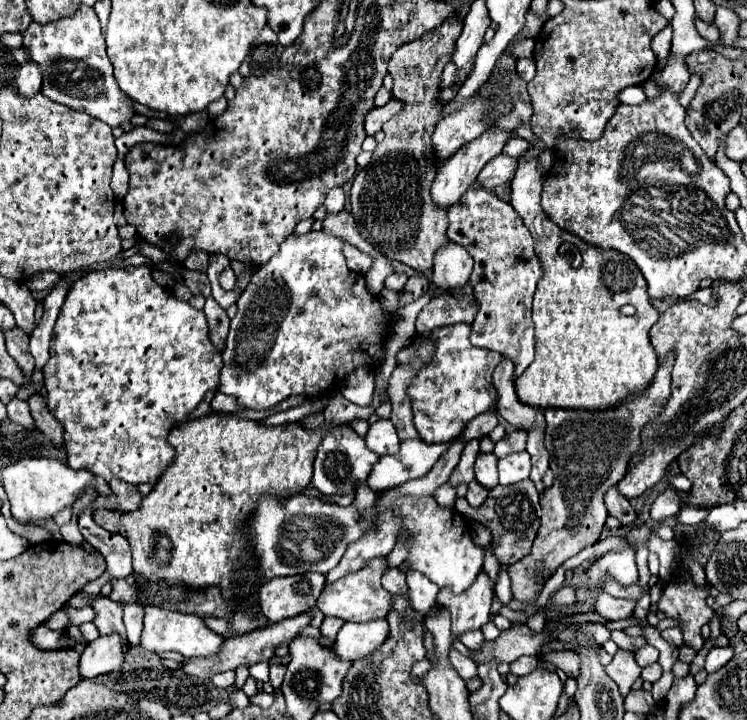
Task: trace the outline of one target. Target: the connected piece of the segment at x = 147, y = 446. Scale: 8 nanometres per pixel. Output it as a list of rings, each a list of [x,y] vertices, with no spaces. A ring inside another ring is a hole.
[[[127,266],[119,270],[107,270],[107,272],[91,272],[87,276],[81,276],[75,280],[75,284],[69,288],[63,308],[57,316],[55,328],[53,328],[53,340],[51,340],[51,358],[43,368],[45,376],[45,388],[47,388],[47,406],[53,412],[53,416],[63,426],[63,438],[67,448],[67,464],[75,470],[89,470],[91,474],[105,478],[107,482],[111,478],[119,478],[129,484],[141,484],[141,482],[155,482],[173,462],[173,448],[167,444],[167,434],[173,426],[187,420],[187,416],[197,408],[197,404],[205,398],[207,392],[215,392],[219,388],[219,372],[221,372],[221,354],[215,350],[207,336],[207,320],[201,310],[195,310],[189,302],[179,300],[173,292],[169,294],[163,286],[159,286],[151,278],[149,266]]]

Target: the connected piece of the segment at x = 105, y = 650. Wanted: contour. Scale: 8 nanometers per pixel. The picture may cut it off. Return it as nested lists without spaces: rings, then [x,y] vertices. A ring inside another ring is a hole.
[[[119,634],[99,636],[97,640],[85,646],[79,660],[79,674],[81,678],[95,678],[99,674],[119,670],[125,656],[127,656],[127,650],[123,648]]]

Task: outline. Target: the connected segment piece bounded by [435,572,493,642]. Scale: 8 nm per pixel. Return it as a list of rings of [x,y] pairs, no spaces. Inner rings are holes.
[[[481,572],[475,584],[459,596],[455,596],[449,588],[439,590],[435,606],[449,610],[453,642],[459,640],[459,636],[469,630],[481,630],[481,626],[489,622],[491,600],[493,600],[493,584],[485,576],[485,572]]]

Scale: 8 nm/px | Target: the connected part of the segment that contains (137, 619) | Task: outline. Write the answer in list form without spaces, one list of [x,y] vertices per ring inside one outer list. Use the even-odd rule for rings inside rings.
[[[125,604],[125,628],[127,628],[127,640],[131,646],[139,646],[141,630],[143,630],[143,608],[141,604]]]

